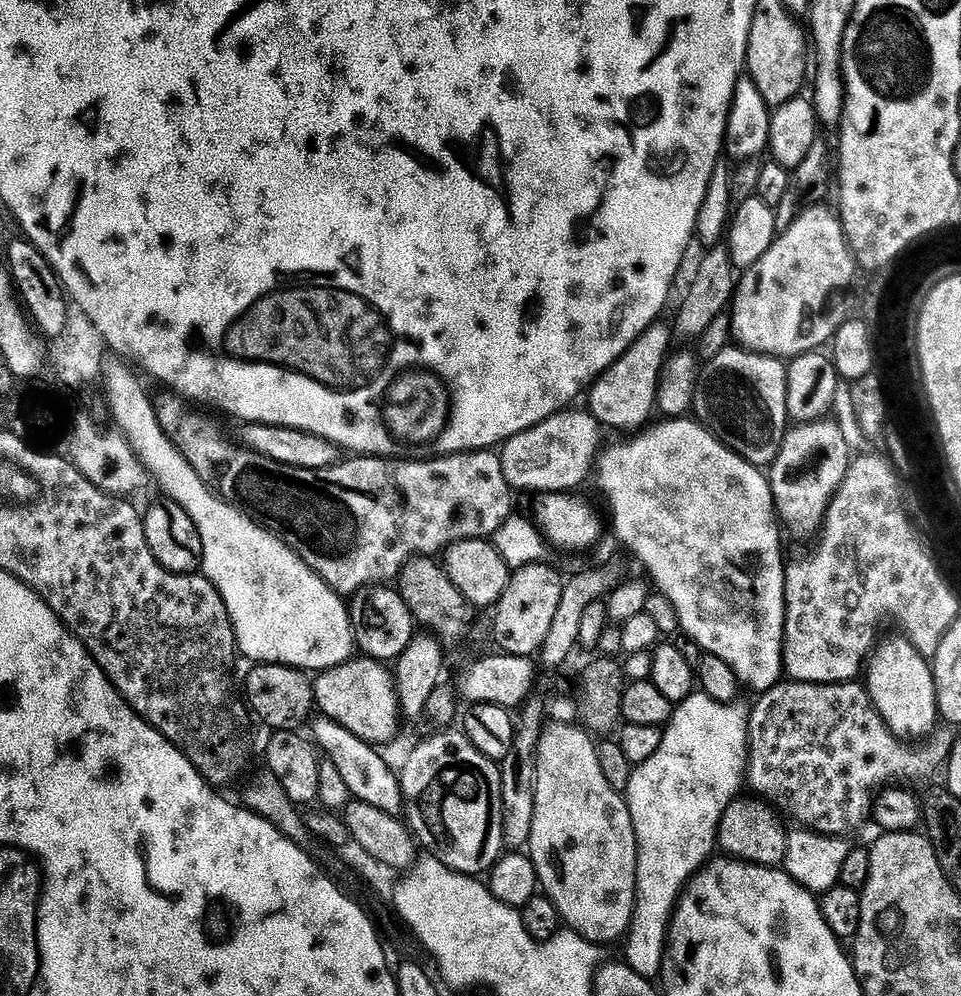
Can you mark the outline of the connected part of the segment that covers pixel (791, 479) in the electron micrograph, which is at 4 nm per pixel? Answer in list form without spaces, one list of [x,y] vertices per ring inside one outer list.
[[[816,418],[791,427],[785,433],[779,454],[768,470],[777,517],[785,527],[790,526],[791,530],[798,536],[808,536],[814,528],[819,529],[823,525],[824,515],[827,512],[829,502],[832,500],[832,495],[844,481],[846,470],[852,461],[852,453],[850,454],[843,430],[838,423],[830,419]]]

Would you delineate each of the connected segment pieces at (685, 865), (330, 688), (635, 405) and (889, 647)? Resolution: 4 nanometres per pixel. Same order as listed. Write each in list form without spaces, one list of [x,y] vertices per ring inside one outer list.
[[[701,690],[693,691],[692,695],[679,701],[673,707],[672,716],[663,729],[661,745],[650,758],[631,769],[632,777],[626,784],[626,799],[628,804],[636,804],[634,792],[642,794],[642,788],[656,788],[654,766],[662,764],[662,794],[666,778],[672,780],[672,790],[686,802],[686,820],[632,820],[636,835],[636,905],[632,921],[623,941],[623,959],[637,971],[649,978],[661,975],[664,967],[664,953],[668,948],[668,925],[672,923],[672,914],[676,911],[676,902],[688,881],[708,863],[717,851],[720,834],[720,819],[732,801],[741,795],[740,784],[745,783],[748,767],[748,718],[749,705],[741,702],[723,704],[710,698]]]
[[[360,656],[319,673],[313,681],[317,711],[342,725],[358,738],[375,746],[390,743],[398,734],[400,713],[395,677],[384,681],[387,665],[372,657]]]
[[[664,322],[654,323],[605,372],[596,377],[586,392],[586,408],[599,425],[605,429],[617,428],[620,434],[632,434],[653,419],[652,412],[657,411],[660,371],[670,355],[672,340],[674,332],[669,325],[667,328]]]
[[[900,638],[900,641],[892,644],[883,644],[871,653],[866,668],[866,687],[872,704],[879,710],[891,731],[901,738],[918,738],[931,733],[939,717],[936,680],[932,676],[931,663],[906,638]]]

